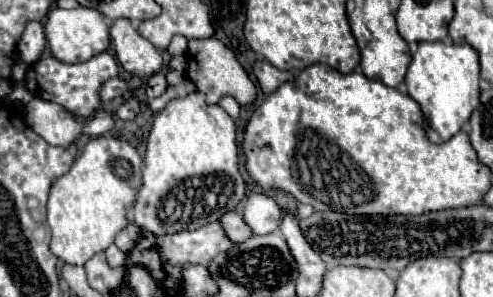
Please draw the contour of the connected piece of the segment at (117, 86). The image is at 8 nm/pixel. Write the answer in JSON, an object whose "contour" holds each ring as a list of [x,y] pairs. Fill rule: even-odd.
{"contour":[[[118,77],[108,79],[108,81],[100,87],[100,99],[102,99],[102,101],[110,101],[110,99],[114,99],[114,97],[120,97],[126,89],[138,89],[140,85],[142,85],[140,77],[132,77],[130,81],[122,81],[122,79],[118,79]]]}

